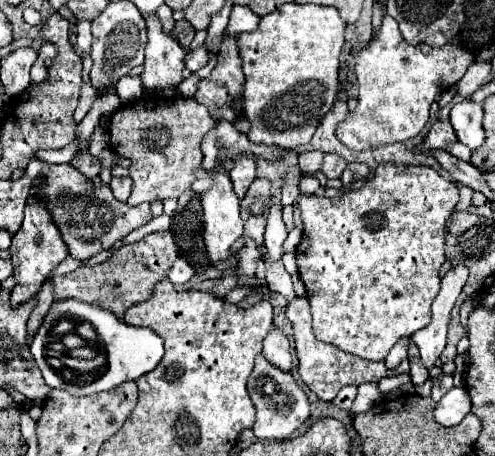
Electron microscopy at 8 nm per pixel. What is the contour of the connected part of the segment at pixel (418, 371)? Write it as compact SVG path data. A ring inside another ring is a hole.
M411 340L409 344L409 362L411 362L411 382L413 384L423 384L429 378L429 372L425 370L425 366L421 364L421 356L419 356L419 348L417 344Z

